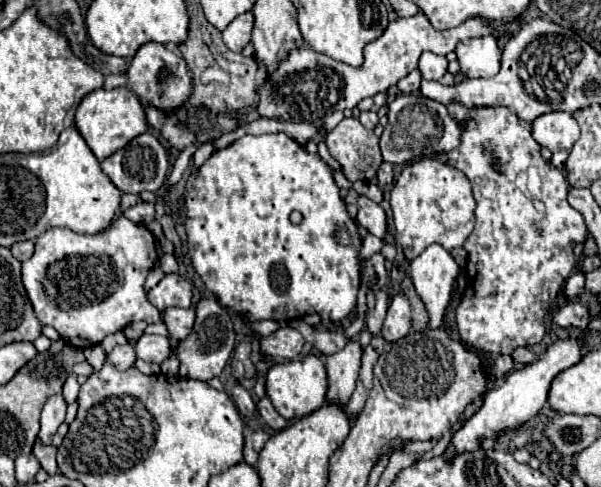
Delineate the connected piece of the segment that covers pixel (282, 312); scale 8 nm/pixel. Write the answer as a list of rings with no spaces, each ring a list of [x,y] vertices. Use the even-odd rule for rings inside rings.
[[[286,134],[244,136],[216,150],[194,170],[186,184],[186,232],[188,254],[206,288],[216,294],[224,308],[242,314],[248,322],[276,320],[286,324],[316,312],[322,324],[334,324],[350,318],[356,310],[356,294],[362,280],[362,238],[358,226],[340,198],[330,166],[318,154],[308,154]],[[292,210],[302,214],[300,224],[290,222]],[[338,224],[348,228],[352,246],[342,246],[334,240]]]

